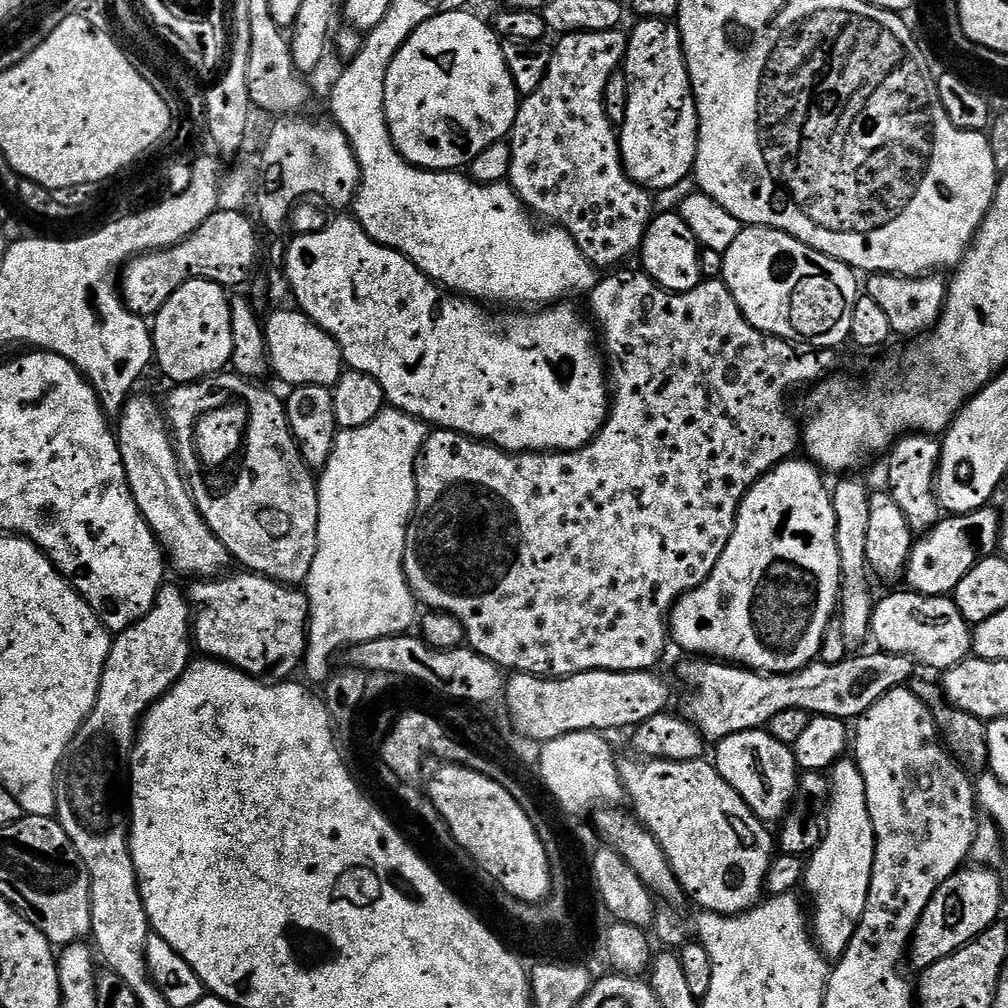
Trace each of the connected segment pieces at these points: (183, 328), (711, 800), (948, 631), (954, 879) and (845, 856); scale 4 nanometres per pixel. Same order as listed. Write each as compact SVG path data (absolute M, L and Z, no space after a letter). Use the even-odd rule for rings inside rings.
M191 280L178 286L178 290L170 294L166 306L156 313L151 325L154 360L173 380L173 385L205 380L223 373L231 365L234 346L230 326L231 305L229 293L220 284Z
M621 759L618 764L627 803L632 803L630 808L636 819L648 829L664 852L672 873L680 883L681 893L689 896L697 904L697 909L723 916L738 916L761 903L774 859L774 836L768 833L769 825L759 820L750 806L746 806L738 790L718 774L715 763L707 759L690 762L631 759Z
M911 590L892 592L875 601L872 609L872 635L881 652L909 656L917 665L937 668L940 674L969 659L972 628L958 610L955 599L946 596L923 596Z
M988 866L961 867L930 898L910 941L910 964L916 970L929 968L934 962L964 948L974 938L981 936L990 925L1001 919L1000 903L1004 900L1004 888L1000 876Z
M841 758L832 765L828 780L828 797L826 800L826 827L820 844L807 857L802 881L803 891L808 891L812 899L810 904L810 924L813 939L817 948L830 960L837 960L845 952L850 938L860 925L862 914L866 910L866 898L870 894L870 878L874 870L874 854L876 853L876 839L874 826L870 822L870 810L866 802L866 782L860 773L860 767L855 759Z

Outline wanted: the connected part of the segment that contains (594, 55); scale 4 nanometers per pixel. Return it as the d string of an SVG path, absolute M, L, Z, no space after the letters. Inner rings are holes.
M617 30L614 32L570 32L561 35L557 39L560 41L552 48L550 66L546 70L546 78L542 78L542 86L538 86L538 90L534 90L534 94L521 99L520 107L516 110L516 121L510 133L512 161L510 162L508 180L516 195L520 197L524 207L539 217L541 221L558 228L564 228L570 234L570 238L574 238L574 242L578 242L578 250L582 250L582 254L598 270L612 270L623 265L620 264L623 260L628 260L631 256L633 259L639 253L648 229L648 223L652 221L654 215L654 209L652 209L653 193L649 189L641 188L640 185L635 184L626 174L624 163L620 157L620 138L617 129L608 120L607 112L604 109L607 83L610 82L611 75L623 65L624 55L628 52L628 36L622 33L623 31Z

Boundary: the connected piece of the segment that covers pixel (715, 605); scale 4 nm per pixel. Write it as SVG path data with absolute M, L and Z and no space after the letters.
M789 458L782 464L777 464L771 472L767 472L757 484L747 492L744 496L743 502L740 504L740 513L736 519L736 525L734 526L734 534L730 538L730 542L726 546L726 550L722 550L722 558L718 558L718 562L714 566L714 570L710 575L699 584L694 590L690 590L685 596L680 597L675 604L672 605L671 613L666 621L670 629L670 640L673 645L677 644L680 648L685 648L686 651L692 652L688 654L695 654L700 658L715 658L720 662L731 662L741 668L748 668L751 672L763 672L770 676L784 676L788 672L801 672L806 665L813 663L817 659L816 656L820 652L820 647L826 644L826 637L828 635L828 629L833 623L834 617L838 612L838 601L840 599L840 559L838 558L838 542L836 541L836 519L834 518L834 506L832 505L832 494L829 485L824 485L825 477L822 475L821 469L817 468L815 464L809 462L804 458Z

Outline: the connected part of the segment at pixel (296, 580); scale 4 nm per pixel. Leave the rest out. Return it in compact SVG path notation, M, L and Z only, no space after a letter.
M272 391L269 396L256 396L252 400L252 432L248 432L248 468L244 468L244 480L240 488L228 496L228 500L216 500L216 504L204 504L204 521L222 542L229 557L240 563L241 569L255 572L280 584L300 586L307 581L310 566L314 566L314 554L318 546L318 487L313 469L304 460L298 442L288 425L288 409L283 399Z

